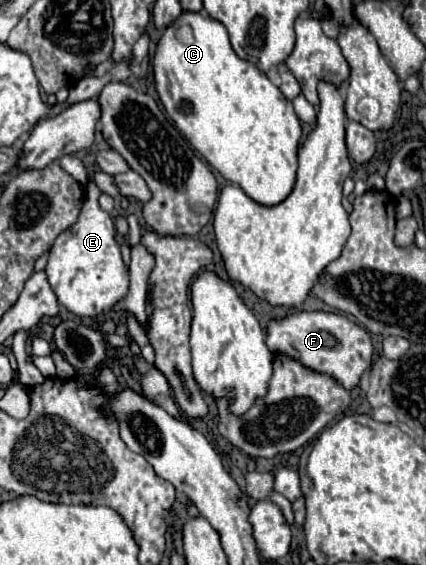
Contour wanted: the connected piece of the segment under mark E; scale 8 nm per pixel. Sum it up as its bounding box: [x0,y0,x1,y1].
[45,184,129,318]

